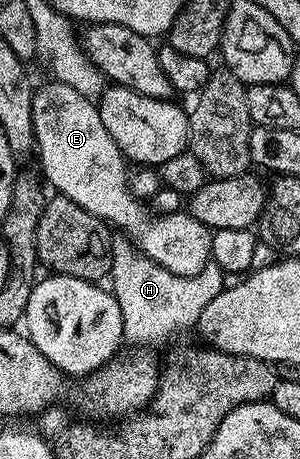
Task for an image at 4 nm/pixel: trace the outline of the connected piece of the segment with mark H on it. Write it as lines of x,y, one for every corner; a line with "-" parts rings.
123,235
113,236
111,257
110,289
122,314
124,338
136,347
156,343
190,327
195,328
207,304
226,285
226,275
216,262
210,261
194,277
176,276
150,260

